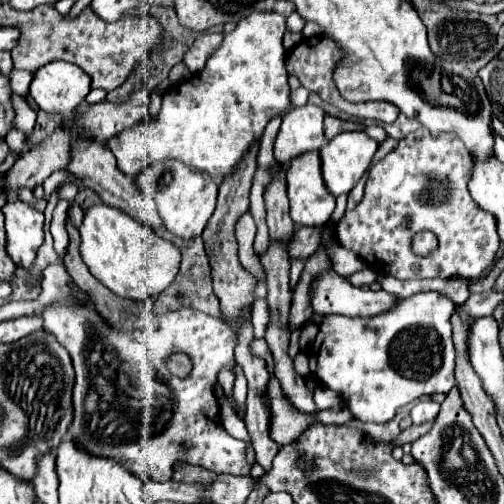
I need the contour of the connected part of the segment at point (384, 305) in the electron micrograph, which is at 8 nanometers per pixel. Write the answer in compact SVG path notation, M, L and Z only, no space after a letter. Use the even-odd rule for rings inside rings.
M320 272L312 284L314 314L342 314L342 316L376 316L396 304L396 296L388 292L372 292L352 286L336 272Z

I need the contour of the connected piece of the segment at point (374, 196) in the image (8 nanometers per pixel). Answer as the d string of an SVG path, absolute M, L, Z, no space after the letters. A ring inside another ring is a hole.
M418 128L416 132L408 134L400 140L398 148L392 150L384 160L370 168L364 198L362 202L344 214L344 218L336 224L336 240L340 246L356 252L376 274L388 274L400 280L406 278L470 278L478 280L482 270L494 264L496 250L500 244L496 232L496 220L492 214L484 212L472 200L466 184L472 170L470 152L456 140L456 136L438 136L434 138L428 128ZM430 230L438 238L438 248L420 260L414 260L412 252L412 238L414 234Z

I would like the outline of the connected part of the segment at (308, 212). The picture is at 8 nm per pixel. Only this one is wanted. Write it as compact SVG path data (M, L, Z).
M306 152L304 156L296 156L286 170L288 180L288 198L290 198L290 218L302 226L324 226L334 212L334 196L328 192L322 170L320 170L320 154Z

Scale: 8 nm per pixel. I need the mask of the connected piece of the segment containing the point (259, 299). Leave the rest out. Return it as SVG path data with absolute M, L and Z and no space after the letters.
M258 280L258 284L256 284L256 304L252 308L252 324L254 324L254 336L256 338L264 338L268 320L270 320L270 310L268 310L268 302L266 302L266 282Z

